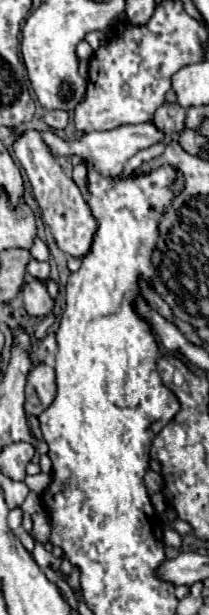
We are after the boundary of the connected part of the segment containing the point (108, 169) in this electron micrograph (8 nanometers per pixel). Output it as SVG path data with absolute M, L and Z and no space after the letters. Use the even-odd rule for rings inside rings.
M146 122L146 124L134 124L134 126L118 126L114 130L108 130L108 132L90 132L90 134L82 134L80 140L64 140L60 136L56 136L52 130L44 132L42 134L44 142L52 148L52 152L56 156L80 156L82 160L90 160L94 164L94 168L102 174L102 176L118 176L122 172L122 166L128 158L132 158L136 152L156 144L156 142L162 142L164 138L164 132L160 128L156 128L152 122Z

